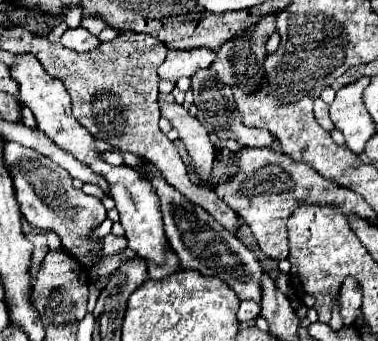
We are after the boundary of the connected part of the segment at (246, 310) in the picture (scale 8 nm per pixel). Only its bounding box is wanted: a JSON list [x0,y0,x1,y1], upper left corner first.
[239,301,259,323]

